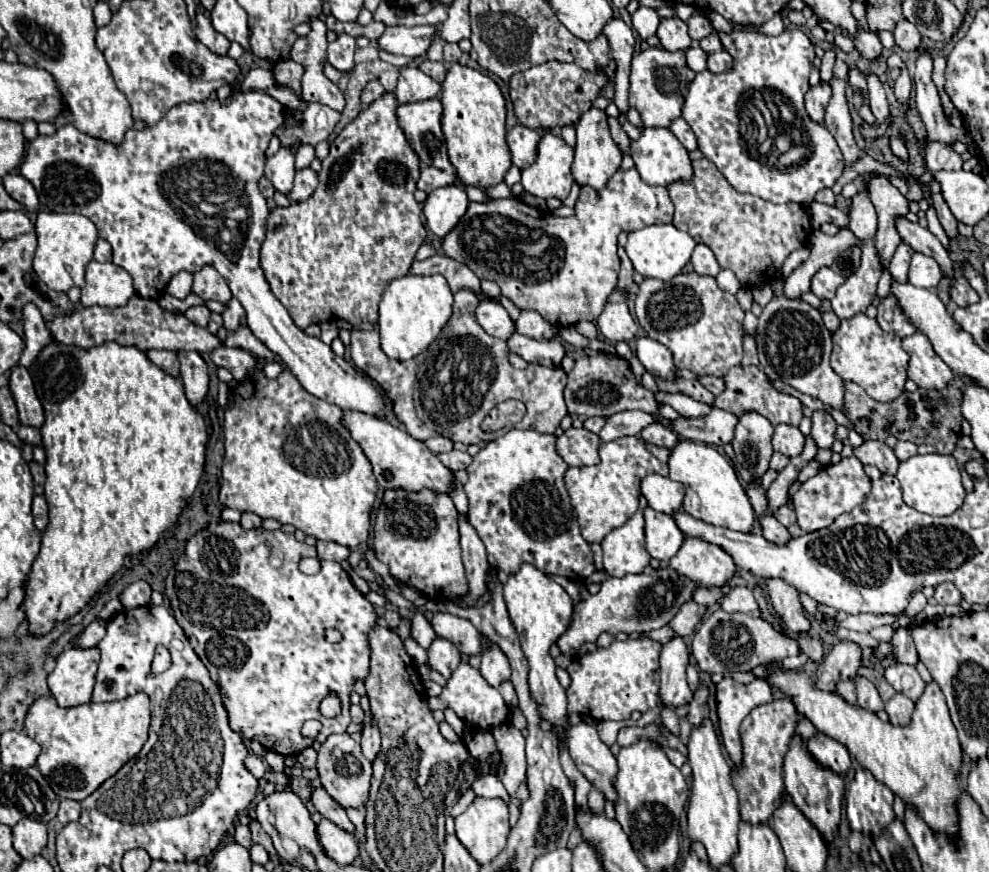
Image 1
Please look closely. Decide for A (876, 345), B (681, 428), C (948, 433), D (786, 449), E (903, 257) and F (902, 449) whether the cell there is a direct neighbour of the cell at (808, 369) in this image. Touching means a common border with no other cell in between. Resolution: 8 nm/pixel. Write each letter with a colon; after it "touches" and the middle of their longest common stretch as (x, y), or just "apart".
A: touches (830, 360)
B: apart
C: touches (844, 396)
D: apart
E: apart
F: apart

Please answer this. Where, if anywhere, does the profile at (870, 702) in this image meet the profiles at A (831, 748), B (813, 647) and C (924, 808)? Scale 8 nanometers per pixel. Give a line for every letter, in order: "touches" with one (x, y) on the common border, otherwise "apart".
A: apart
B: apart
C: touches (864, 708)

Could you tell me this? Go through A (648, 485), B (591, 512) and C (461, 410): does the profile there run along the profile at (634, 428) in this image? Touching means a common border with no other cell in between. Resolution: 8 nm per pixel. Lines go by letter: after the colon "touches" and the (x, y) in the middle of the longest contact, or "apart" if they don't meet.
A: apart
B: touches (620, 436)
C: apart

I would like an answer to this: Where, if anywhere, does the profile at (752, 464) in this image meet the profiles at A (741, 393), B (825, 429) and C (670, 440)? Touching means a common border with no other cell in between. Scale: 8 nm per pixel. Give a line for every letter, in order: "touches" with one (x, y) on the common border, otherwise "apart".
A: touches (759, 414)
B: apart
C: apart

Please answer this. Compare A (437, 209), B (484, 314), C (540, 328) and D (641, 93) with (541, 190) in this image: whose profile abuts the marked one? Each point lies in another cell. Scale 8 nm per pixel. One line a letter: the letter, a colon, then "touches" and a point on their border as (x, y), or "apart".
A: apart
B: apart
C: apart
D: apart

